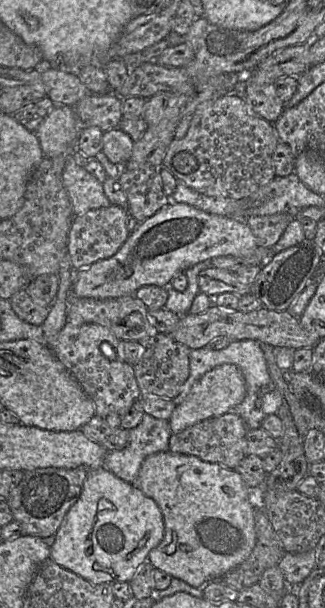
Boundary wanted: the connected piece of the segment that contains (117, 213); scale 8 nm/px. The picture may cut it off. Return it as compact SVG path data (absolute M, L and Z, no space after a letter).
M110 205L105 208L92 209L74 216L68 234L68 254L74 271L89 267L93 263L112 257L125 243L130 235L127 208Z

